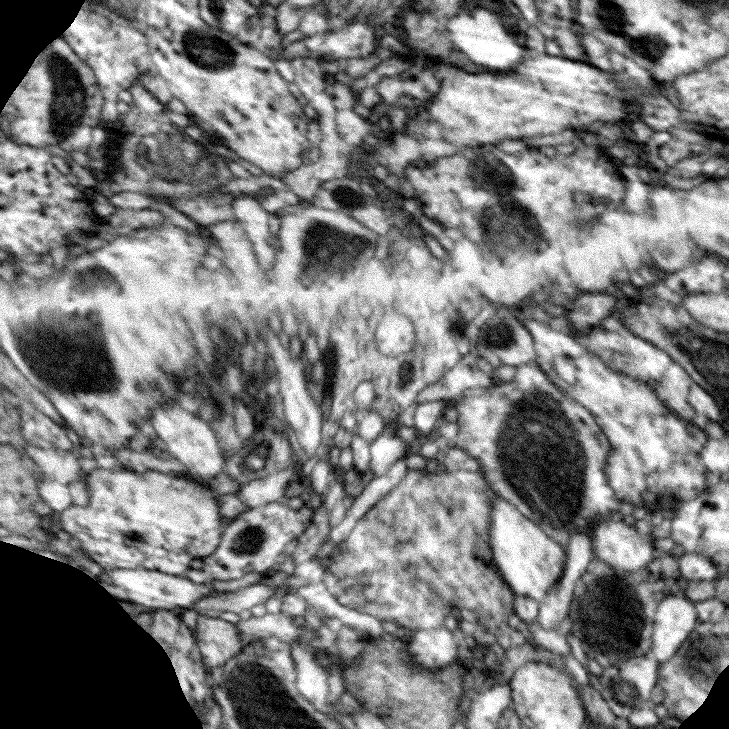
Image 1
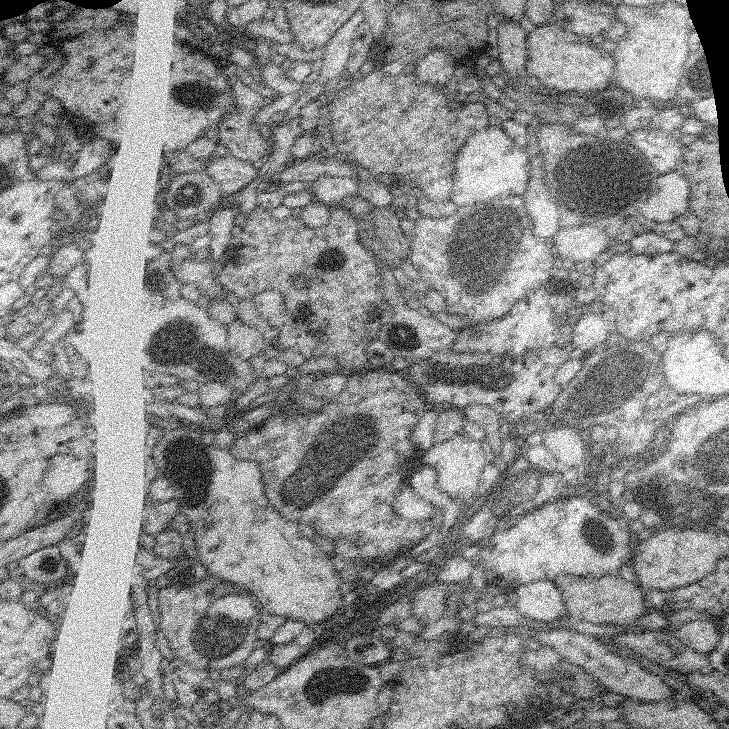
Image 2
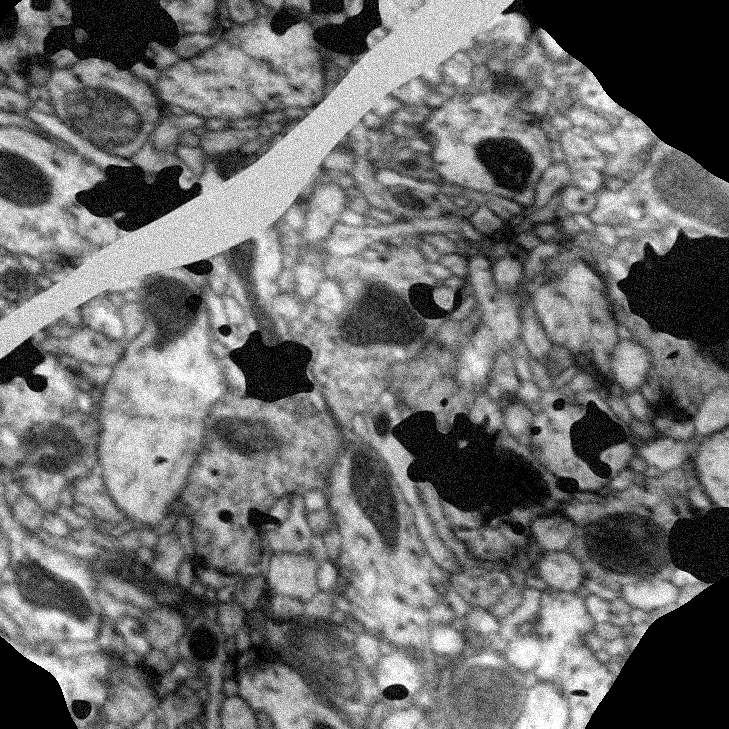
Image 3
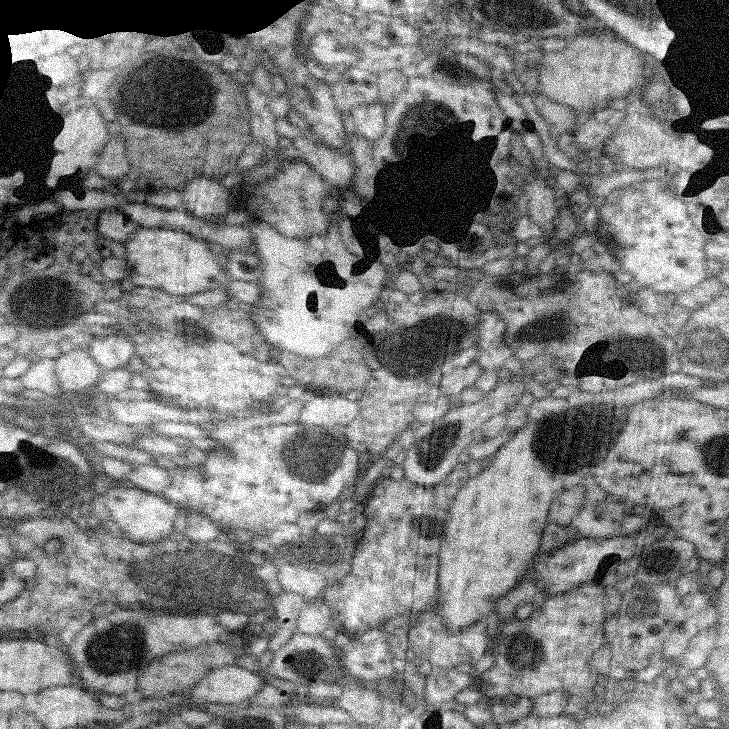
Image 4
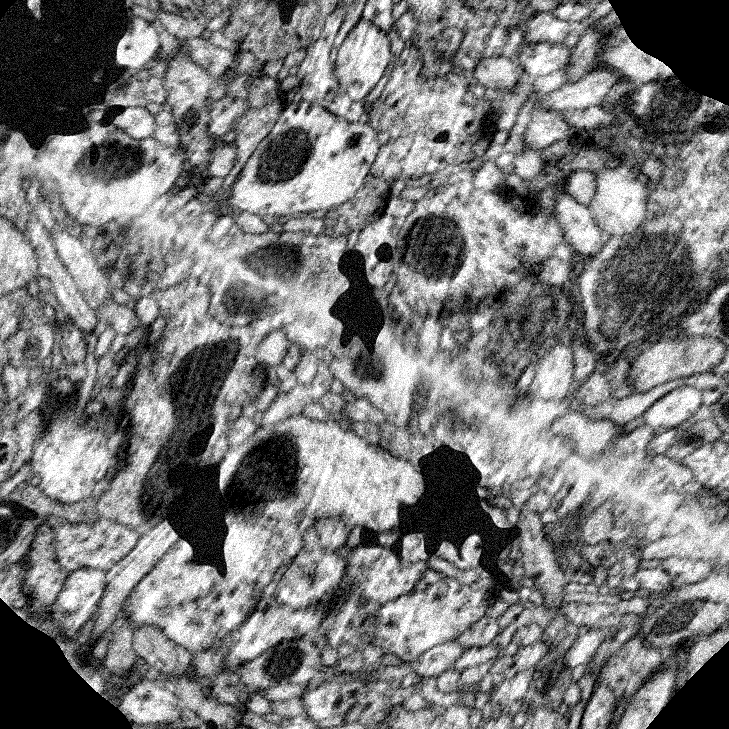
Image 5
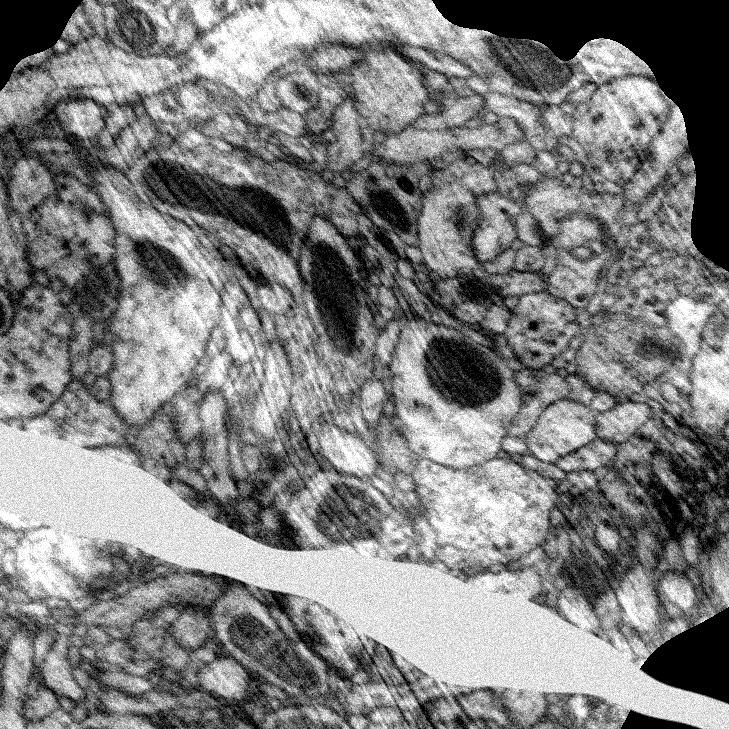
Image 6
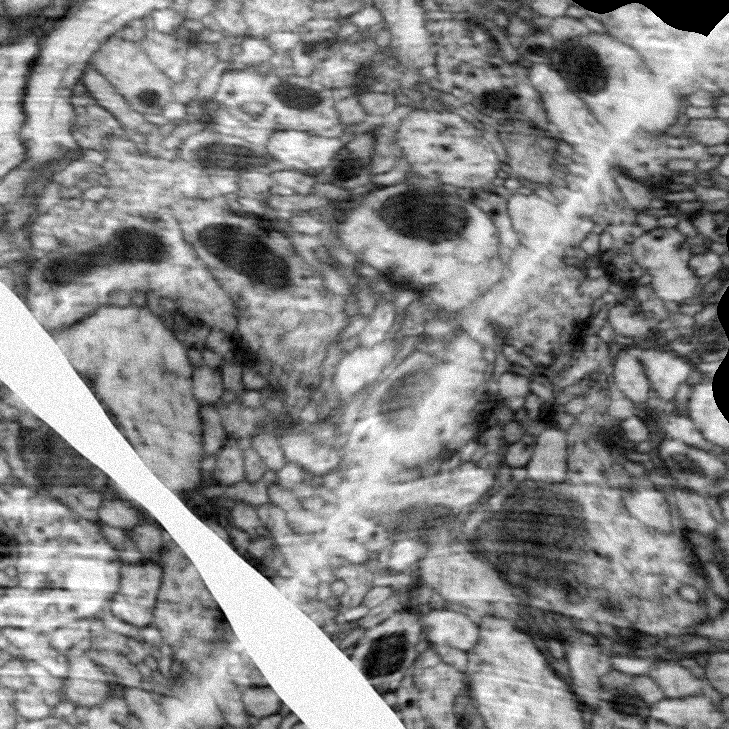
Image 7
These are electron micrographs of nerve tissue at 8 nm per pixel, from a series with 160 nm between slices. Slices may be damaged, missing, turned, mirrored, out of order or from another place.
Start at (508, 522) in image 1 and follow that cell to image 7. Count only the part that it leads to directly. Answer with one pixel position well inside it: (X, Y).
(538, 224)

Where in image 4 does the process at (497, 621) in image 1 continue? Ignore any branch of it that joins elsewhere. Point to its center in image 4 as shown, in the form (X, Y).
(293, 201)

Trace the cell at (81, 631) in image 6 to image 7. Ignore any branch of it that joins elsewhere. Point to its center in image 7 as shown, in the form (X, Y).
(255, 702)

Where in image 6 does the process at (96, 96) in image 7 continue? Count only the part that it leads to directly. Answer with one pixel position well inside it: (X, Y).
(351, 145)

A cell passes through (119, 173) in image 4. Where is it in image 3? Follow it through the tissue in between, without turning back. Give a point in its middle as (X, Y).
(721, 409)

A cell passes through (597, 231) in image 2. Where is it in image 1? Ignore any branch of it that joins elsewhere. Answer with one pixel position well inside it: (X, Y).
(620, 545)

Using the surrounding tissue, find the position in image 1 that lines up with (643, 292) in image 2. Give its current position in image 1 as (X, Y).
(728, 517)

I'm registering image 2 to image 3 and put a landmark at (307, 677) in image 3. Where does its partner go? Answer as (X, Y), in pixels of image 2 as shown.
(538, 515)

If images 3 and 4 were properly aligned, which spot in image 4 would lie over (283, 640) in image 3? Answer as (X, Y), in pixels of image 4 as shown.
(259, 602)

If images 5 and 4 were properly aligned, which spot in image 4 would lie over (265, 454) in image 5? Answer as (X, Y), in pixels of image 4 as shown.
(573, 419)

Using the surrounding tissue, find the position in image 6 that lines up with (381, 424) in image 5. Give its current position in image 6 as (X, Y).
(200, 406)

